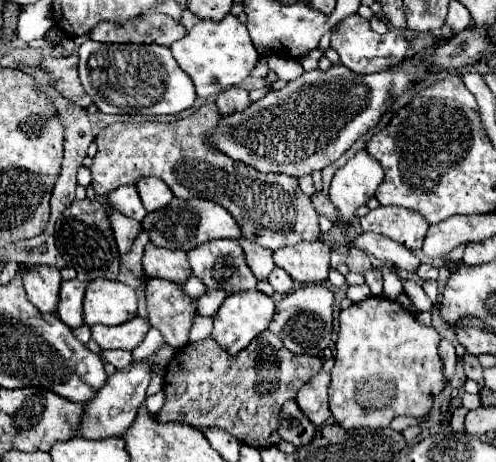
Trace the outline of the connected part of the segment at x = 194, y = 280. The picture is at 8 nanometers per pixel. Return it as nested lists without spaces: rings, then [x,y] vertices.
[[[191,274],[189,278],[187,278],[187,282],[185,282],[185,292],[189,294],[189,296],[193,296],[193,298],[199,298],[199,296],[203,296],[205,292],[207,292],[207,286],[195,276],[195,274]]]

